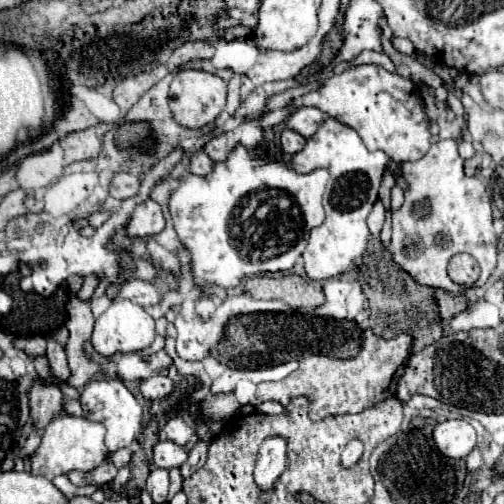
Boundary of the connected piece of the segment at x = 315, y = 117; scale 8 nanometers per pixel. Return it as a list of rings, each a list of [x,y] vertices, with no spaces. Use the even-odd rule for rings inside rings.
[[[301,107],[289,117],[287,127],[293,129],[293,131],[299,131],[307,139],[319,129],[323,119],[325,119],[325,115],[317,107]]]

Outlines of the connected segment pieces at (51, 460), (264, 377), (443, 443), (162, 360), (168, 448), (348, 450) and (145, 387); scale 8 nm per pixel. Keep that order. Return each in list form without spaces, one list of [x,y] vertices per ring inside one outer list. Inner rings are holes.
[[[63,415],[55,417],[45,429],[41,445],[37,447],[35,455],[31,457],[31,473],[41,475],[45,479],[53,479],[61,473],[69,473],[73,469],[77,471],[93,471],[99,467],[107,457],[107,445],[105,445],[105,427],[101,423],[89,421],[85,417],[73,417]]]
[[[365,329],[361,349],[355,357],[335,359],[327,355],[309,355],[301,359],[301,365],[299,365],[299,359],[293,359],[293,361],[273,365],[273,367],[249,369],[249,371],[258,371],[258,383],[275,381],[275,383],[257,385],[253,405],[259,405],[263,401],[279,401],[281,405],[287,405],[291,399],[303,395],[311,403],[313,421],[325,419],[327,415],[345,415],[345,413],[365,411],[367,407],[373,407],[385,399],[395,397],[397,381],[403,375],[409,355],[411,355],[411,343],[413,339],[407,333],[397,335],[393,339],[381,339],[371,329]]]
[[[449,419],[435,425],[433,439],[445,457],[461,459],[475,447],[475,429],[463,419]]]
[[[159,351],[159,353],[153,353],[153,355],[147,359],[147,363],[149,363],[149,367],[151,367],[153,371],[159,371],[159,369],[163,369],[163,367],[169,367],[173,361],[171,361],[171,357],[169,357],[165,351]]]
[[[159,441],[153,449],[153,467],[173,469],[173,467],[181,467],[185,459],[187,459],[187,449],[171,441]]]
[[[353,439],[353,441],[349,441],[347,447],[345,447],[345,451],[343,451],[343,455],[341,455],[341,463],[343,463],[345,467],[351,467],[351,465],[355,465],[355,463],[361,459],[361,455],[363,455],[363,443],[361,443],[359,439]]]
[[[155,375],[149,379],[143,379],[139,385],[139,391],[145,399],[157,399],[157,397],[165,397],[173,391],[173,381],[165,375]]]

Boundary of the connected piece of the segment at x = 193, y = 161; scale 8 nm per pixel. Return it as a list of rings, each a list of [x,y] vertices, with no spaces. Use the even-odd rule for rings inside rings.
[[[197,151],[189,159],[189,171],[193,175],[207,175],[211,171],[211,159],[203,151]]]

